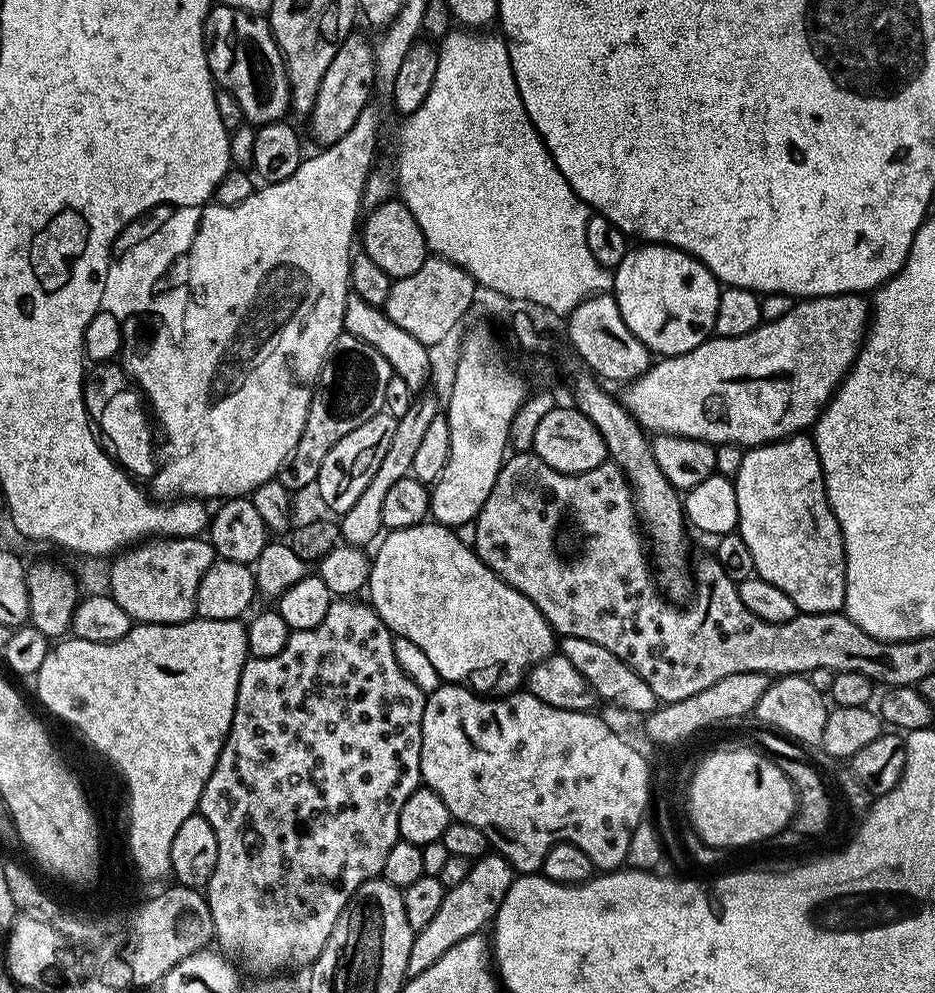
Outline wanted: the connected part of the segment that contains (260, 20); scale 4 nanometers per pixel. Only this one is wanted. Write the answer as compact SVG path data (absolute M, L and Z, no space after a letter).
M220 2L208 12L203 25L208 50L208 65L212 71L213 81L223 91L234 94L238 106L242 106L245 121L253 126L283 121L292 107L292 91L288 81L288 71L284 65L284 56L280 53L280 47L272 36L272 27L268 25L267 19L255 12L231 8Z

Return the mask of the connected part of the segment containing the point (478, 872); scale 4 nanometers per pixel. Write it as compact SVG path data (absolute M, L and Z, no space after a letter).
M485 854L478 860L471 861L466 878L458 886L447 889L444 893L442 907L434 914L434 919L415 933L412 939L410 959L407 962L409 977L414 977L429 969L450 947L462 938L483 933L496 919L498 910L506 898L514 879L511 862L499 854Z

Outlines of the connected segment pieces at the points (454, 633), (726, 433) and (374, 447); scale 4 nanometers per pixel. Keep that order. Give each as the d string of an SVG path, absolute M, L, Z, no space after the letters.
M425 522L393 528L383 533L375 548L376 556L374 552L368 569L367 599L391 632L410 638L410 642L425 652L434 670L438 670L441 681L488 694L491 688L511 680L516 686L523 685L529 670L549 656L548 623L544 615L536 611L534 602L530 602L526 594L514 590L502 577L496 576L494 570L485 566L449 525Z
M860 294L804 298L793 303L790 314L761 323L750 334L716 336L686 354L657 359L625 387L623 406L649 433L694 438L713 446L738 444L747 450L807 433L860 352L870 323L870 304L864 300Z
M379 412L370 422L362 422L358 430L350 430L330 454L326 454L326 462L322 462L322 470L314 485L315 491L320 491L320 500L329 508L332 514L342 514L354 506L354 501L366 490L370 478L374 478L374 470L382 463L386 449L396 433L396 419L390 413Z

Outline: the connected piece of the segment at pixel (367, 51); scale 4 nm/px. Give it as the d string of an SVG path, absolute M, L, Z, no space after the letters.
M354 30L342 42L342 46L338 46L338 54L334 54L334 62L330 62L326 75L322 78L322 86L318 86L314 117L316 116L316 140L320 146L338 142L338 138L348 133L350 126L358 122L358 114L369 107L368 95L377 84L373 41L368 41L360 30Z

